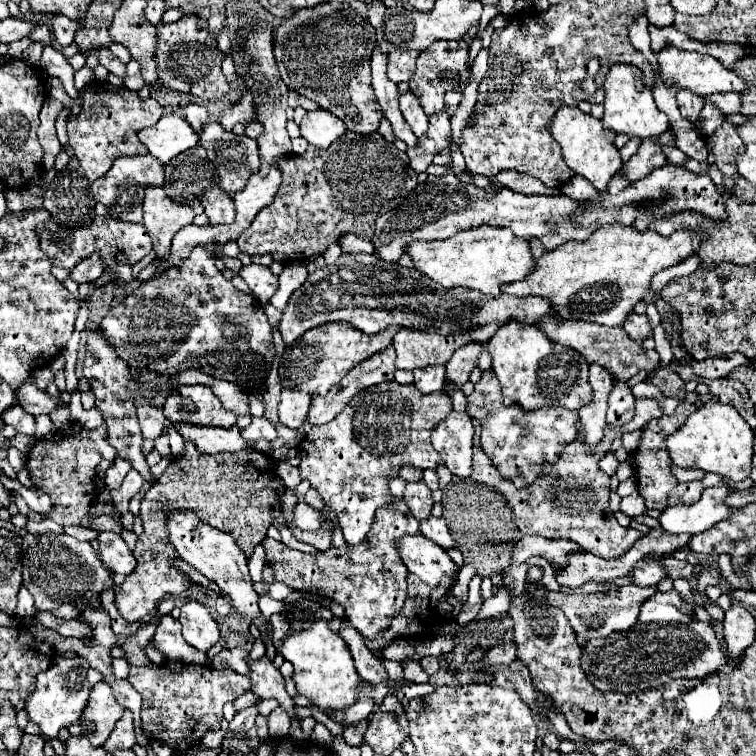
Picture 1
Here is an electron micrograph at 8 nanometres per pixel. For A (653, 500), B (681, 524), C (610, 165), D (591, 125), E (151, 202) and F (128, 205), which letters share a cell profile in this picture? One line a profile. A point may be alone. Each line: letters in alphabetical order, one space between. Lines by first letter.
A
B
C D
E
F

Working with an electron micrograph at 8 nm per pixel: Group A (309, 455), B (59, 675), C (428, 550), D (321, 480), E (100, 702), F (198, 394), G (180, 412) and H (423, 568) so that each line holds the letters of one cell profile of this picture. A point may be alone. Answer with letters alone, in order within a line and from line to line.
A D
B
C H
E
F G

